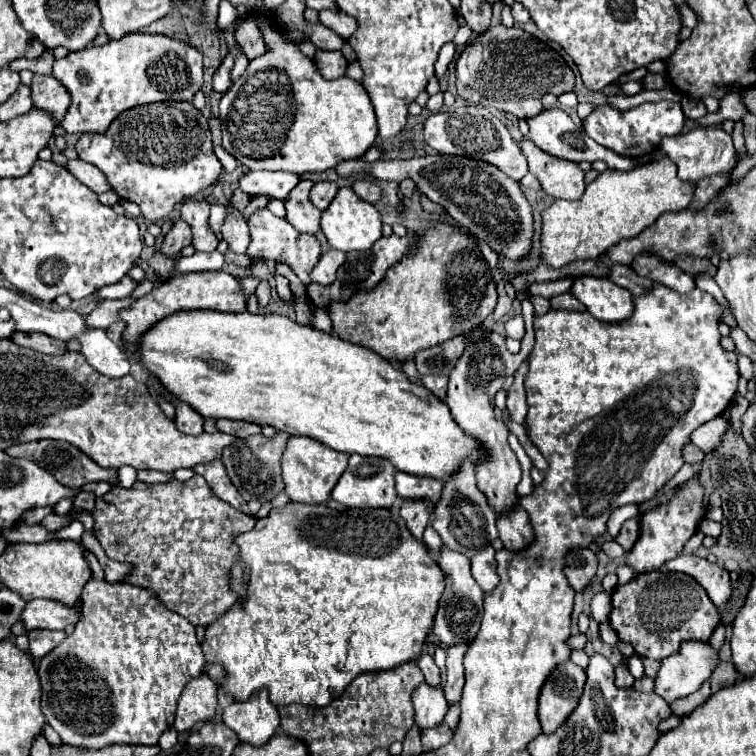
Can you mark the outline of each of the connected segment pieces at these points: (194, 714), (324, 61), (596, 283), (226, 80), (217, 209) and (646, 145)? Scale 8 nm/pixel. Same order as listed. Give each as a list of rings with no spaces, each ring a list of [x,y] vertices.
[[[196,677],[186,685],[182,691],[182,697],[178,701],[178,711],[176,711],[176,721],[174,729],[178,733],[186,733],[194,729],[200,723],[206,723],[214,717],[216,713],[216,683],[210,681],[210,677]]]
[[[316,51],[314,65],[324,79],[338,79],[344,75],[348,61],[340,51]]]
[[[578,277],[570,293],[586,305],[592,317],[604,323],[620,323],[634,313],[634,297],[608,279]]]
[[[226,55],[226,59],[222,61],[220,69],[218,69],[216,75],[214,75],[212,89],[214,89],[216,93],[222,93],[222,95],[224,95],[224,93],[230,89],[230,85],[232,85],[232,69],[234,69],[234,61],[232,61],[230,55]]]
[[[214,203],[210,207],[210,229],[220,235],[220,227],[224,219],[228,217],[228,207],[234,207],[232,203]]]
[[[658,101],[658,103],[642,103],[638,107],[632,107],[628,111],[620,111],[610,105],[602,105],[594,109],[584,121],[582,129],[590,139],[604,145],[606,149],[612,149],[614,153],[620,153],[624,157],[638,159],[646,153],[654,153],[660,147],[662,137],[676,137],[682,133],[684,127],[684,113],[680,103],[674,101]]]

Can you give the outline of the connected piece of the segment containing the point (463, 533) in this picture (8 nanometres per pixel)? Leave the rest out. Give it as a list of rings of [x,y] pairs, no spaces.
[[[470,461],[462,465],[450,481],[444,483],[444,493],[442,499],[438,501],[434,509],[434,523],[432,527],[438,531],[442,537],[444,545],[452,551],[464,553],[466,557],[474,557],[476,553],[484,551],[492,541],[498,539],[498,529],[496,529],[496,513],[490,511],[490,505],[486,505],[486,499],[482,497],[482,491],[476,487],[474,479],[474,467],[470,467]]]

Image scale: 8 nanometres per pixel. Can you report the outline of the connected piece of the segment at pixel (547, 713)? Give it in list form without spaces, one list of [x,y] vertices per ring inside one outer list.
[[[570,659],[560,663],[542,685],[538,697],[538,717],[542,725],[542,733],[554,733],[558,725],[568,717],[568,713],[578,703],[582,695],[582,685],[586,673],[582,667],[574,665]]]

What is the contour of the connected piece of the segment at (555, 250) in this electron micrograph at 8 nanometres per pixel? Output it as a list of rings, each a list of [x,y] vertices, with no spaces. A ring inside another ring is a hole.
[[[660,159],[646,165],[638,165],[630,171],[606,169],[590,185],[586,185],[584,195],[578,201],[554,201],[542,213],[542,259],[552,267],[564,267],[578,259],[598,259],[610,245],[616,245],[620,239],[630,239],[650,227],[666,211],[684,211],[694,199],[696,181],[682,181],[674,161]]]

